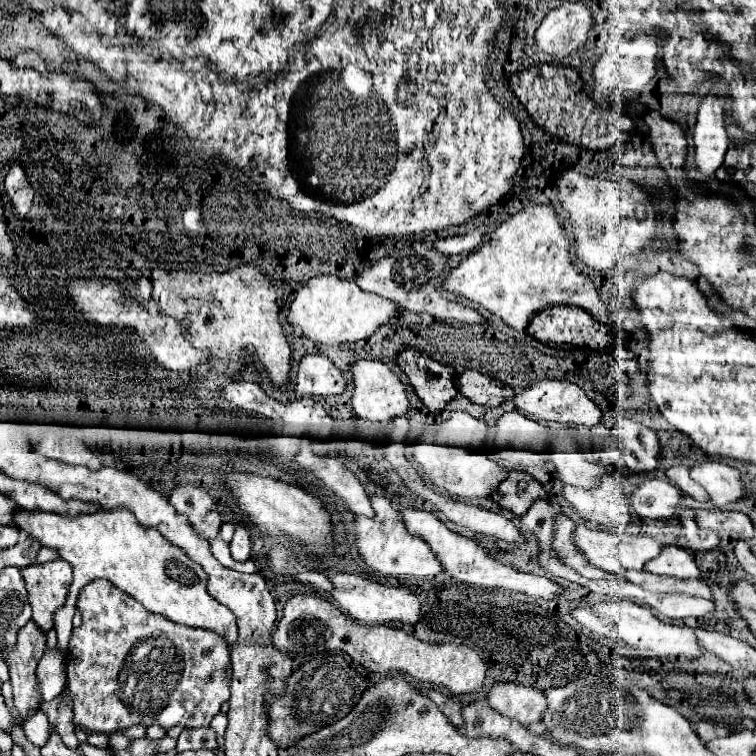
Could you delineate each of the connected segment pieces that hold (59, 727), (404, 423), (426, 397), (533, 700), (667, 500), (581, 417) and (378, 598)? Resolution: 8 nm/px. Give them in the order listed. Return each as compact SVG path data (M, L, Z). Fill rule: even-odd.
M61 694L49 703L41 703L41 709L47 715L51 727L55 727L55 731L63 739L63 743L69 749L77 749L79 741L75 737L75 725L72 721L74 712L69 698L65 694Z
M407 417L395 419L393 431L391 431L391 441L405 441L407 431L409 431L409 419L407 419Z
M407 349L399 355L399 367L407 373L411 385L415 387L415 393L419 395L419 399L425 403L425 407L431 411L431 413L441 413L457 395L457 385L455 385L455 371L443 363L437 363L433 361L429 355L425 353L419 353L419 351L413 351L413 349Z
M495 683L487 693L487 701L497 713L525 727L533 721L541 721L541 713L547 707L545 695L539 689L519 683Z
M647 475L643 485L631 497L631 511L647 523L673 521L679 517L679 501L683 499L681 489L669 481Z
M539 381L533 383L529 389L521 389L511 399L517 409L527 413L529 417L537 417L543 421L555 421L565 425L579 425L579 427L595 427L601 423L601 409L585 395L585 391L569 381Z
M335 573L329 575L331 583L335 585L333 589L333 599L341 605L341 609L351 617L357 619L359 623L365 625L385 625L385 623L405 623L405 625L415 625L423 619L421 613L421 603L419 599L403 587L385 587L381 583L375 583L371 579L359 577L359 575L349 575L349 573Z

